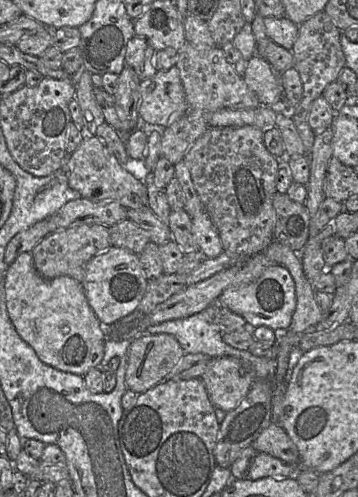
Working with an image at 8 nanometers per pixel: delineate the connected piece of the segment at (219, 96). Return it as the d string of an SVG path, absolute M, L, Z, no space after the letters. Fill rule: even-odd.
M185 44L177 53L175 65L180 73L187 109L178 119L162 129L160 156L173 165L183 161L187 150L209 128L210 116L220 109L255 109L261 106L256 94L227 63L220 46L196 47Z

